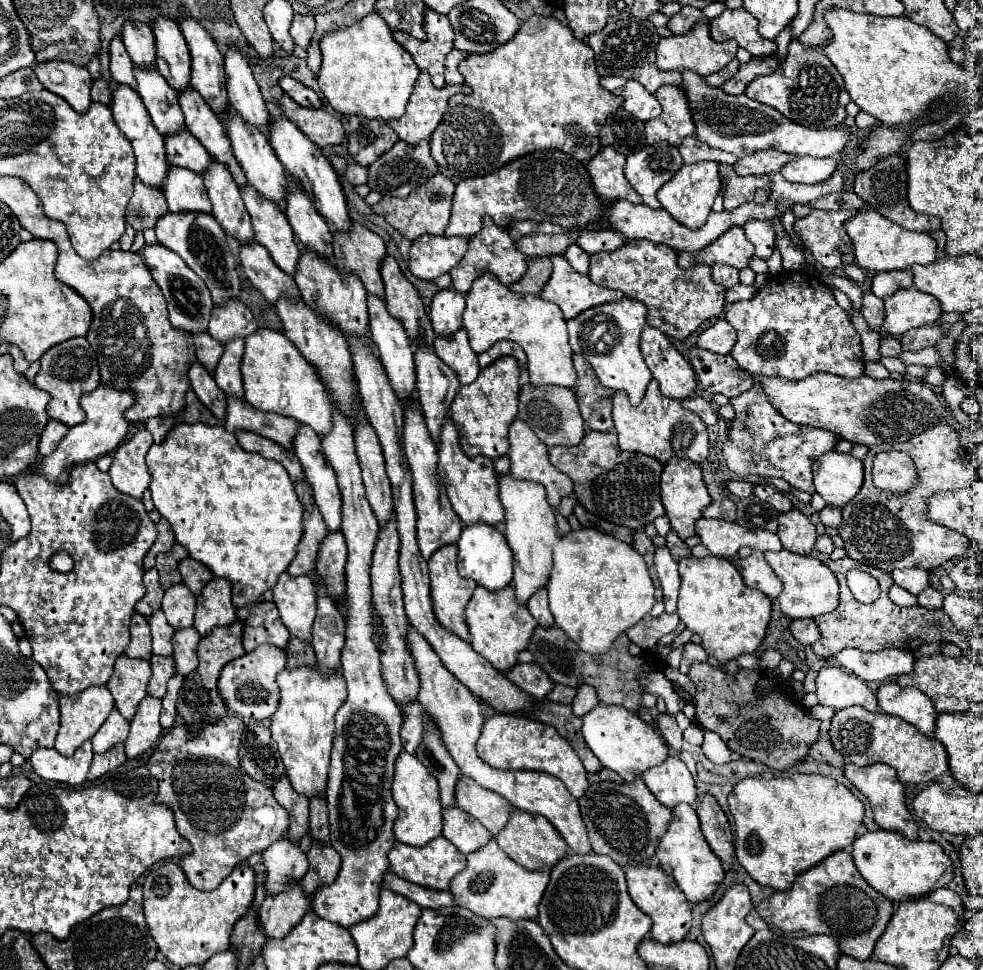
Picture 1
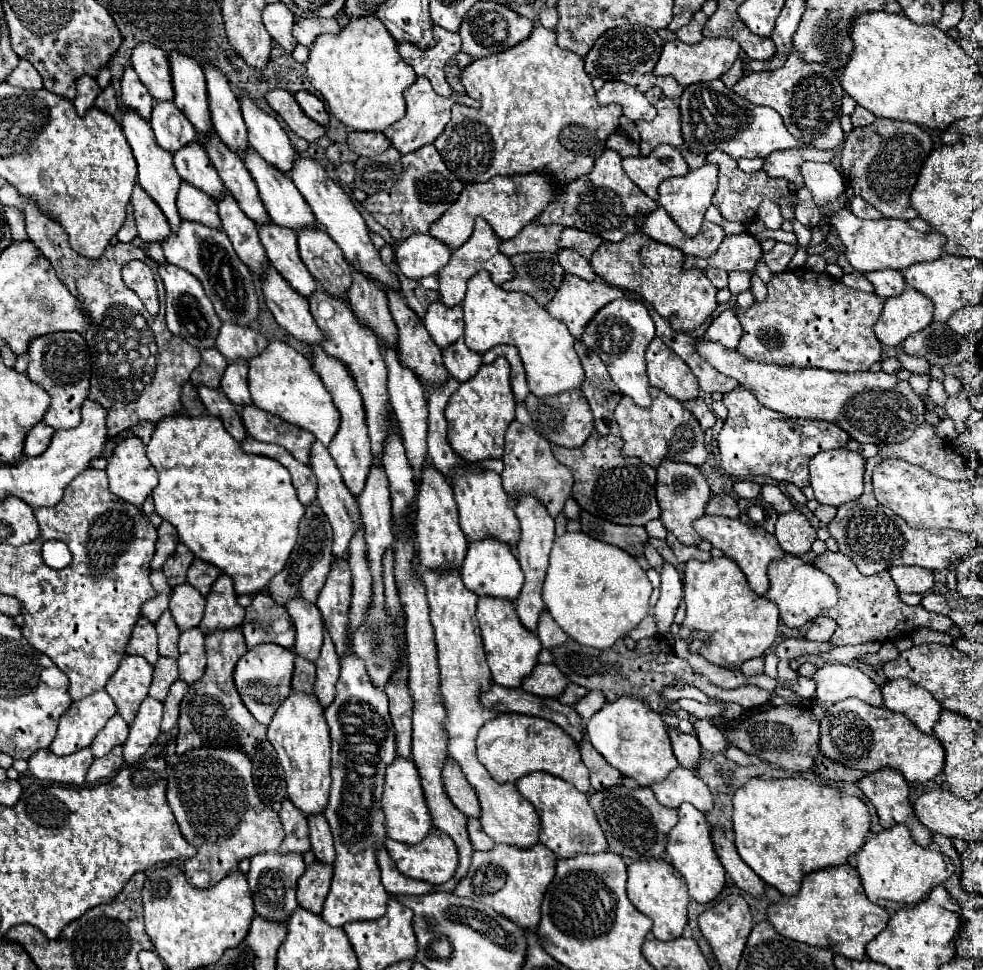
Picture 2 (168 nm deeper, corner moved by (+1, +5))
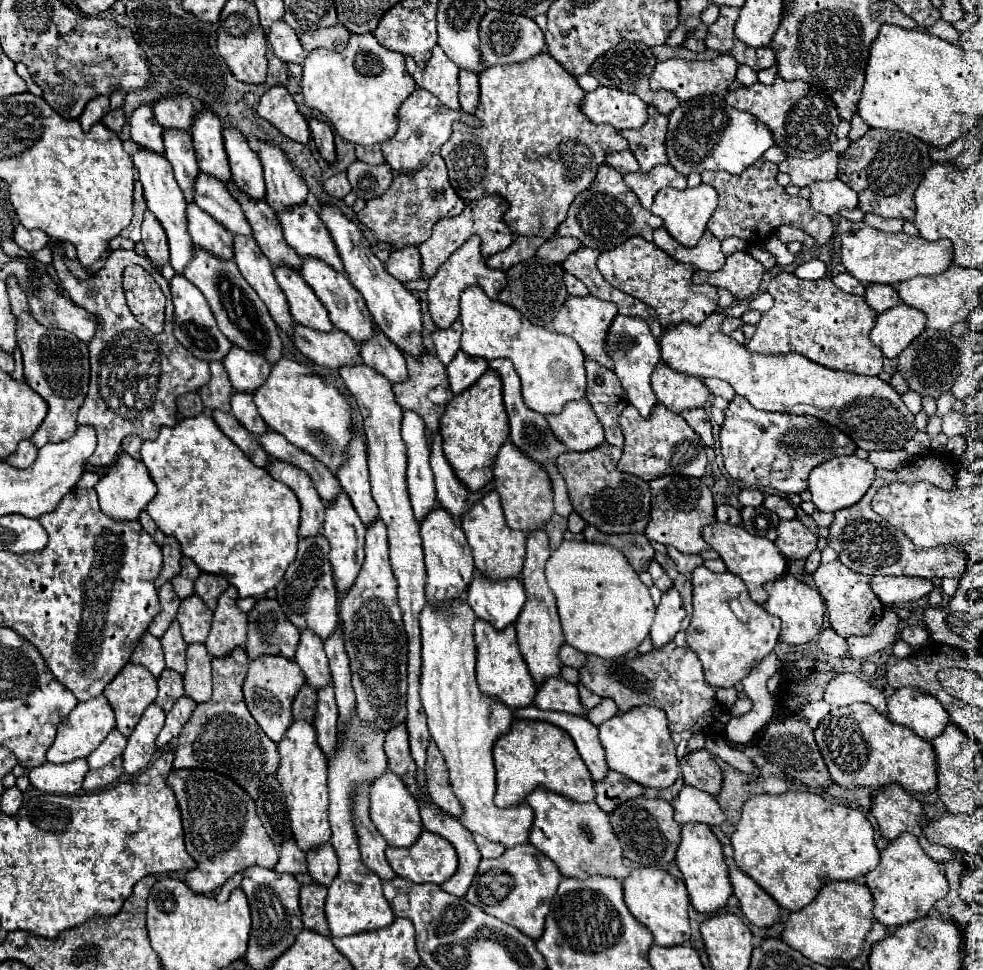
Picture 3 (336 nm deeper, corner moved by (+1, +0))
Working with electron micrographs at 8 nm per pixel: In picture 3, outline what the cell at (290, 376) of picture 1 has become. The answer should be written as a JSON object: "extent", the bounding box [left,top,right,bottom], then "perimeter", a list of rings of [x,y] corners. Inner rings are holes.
{"extent":[253,358,353,474],"perimeter":[[[283,358],[271,368],[267,382],[253,394],[253,400],[255,400],[255,406],[261,414],[261,418],[267,422],[267,426],[271,430],[283,434],[291,444],[309,452],[313,458],[317,458],[321,464],[325,464],[331,474],[339,472],[343,460],[347,458],[347,444],[351,442],[353,420],[351,420],[349,402],[343,398],[343,394],[333,384],[329,384],[325,378],[313,374],[305,364]]]}

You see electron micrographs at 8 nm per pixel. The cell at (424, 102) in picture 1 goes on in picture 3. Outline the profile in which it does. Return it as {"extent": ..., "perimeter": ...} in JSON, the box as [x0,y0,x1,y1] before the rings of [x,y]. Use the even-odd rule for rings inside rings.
{"extent":[381,88,479,174],"perimeter":[[[417,88],[407,100],[405,104],[397,110],[397,118],[399,118],[399,128],[397,128],[397,134],[383,142],[381,144],[381,150],[383,150],[383,156],[385,156],[385,162],[397,170],[397,172],[403,172],[403,174],[409,174],[409,172],[415,172],[419,168],[423,168],[423,164],[427,164],[427,160],[431,160],[431,156],[435,152],[439,152],[439,148],[449,140],[451,136],[451,124],[453,122],[463,122],[467,126],[479,126],[479,118],[473,116],[473,114],[467,114],[463,110],[455,112],[455,110],[449,110],[445,108],[431,92],[427,90],[421,90]]]}

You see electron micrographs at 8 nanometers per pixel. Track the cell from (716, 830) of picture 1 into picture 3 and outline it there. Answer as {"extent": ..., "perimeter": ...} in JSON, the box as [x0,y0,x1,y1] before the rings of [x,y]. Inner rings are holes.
{"extent":[729,866,781,928],"perimeter":[[[733,866],[729,876],[731,876],[731,884],[735,890],[735,896],[739,898],[745,918],[753,926],[759,926],[759,928],[773,926],[781,916],[779,904],[763,888],[759,888],[759,884],[755,884],[747,874],[743,874],[739,868]]]}

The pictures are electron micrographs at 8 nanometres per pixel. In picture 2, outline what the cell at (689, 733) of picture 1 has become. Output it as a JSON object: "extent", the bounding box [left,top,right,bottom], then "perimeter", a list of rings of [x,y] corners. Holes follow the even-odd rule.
{"extent":[693,719,727,751],"perimeter":[[[697,719],[693,723],[693,729],[695,729],[695,735],[703,749],[709,749],[709,751],[725,751],[727,749],[727,741],[721,735],[721,731],[715,725],[711,725],[707,719]]]}

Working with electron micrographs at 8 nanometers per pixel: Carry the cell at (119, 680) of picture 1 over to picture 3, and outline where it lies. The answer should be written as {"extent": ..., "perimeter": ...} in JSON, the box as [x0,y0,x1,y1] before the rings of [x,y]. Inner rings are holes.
{"extent":[103,662,157,736],"perimeter":[[[129,662],[119,672],[119,676],[115,676],[111,684],[107,684],[103,696],[115,712],[117,730],[123,736],[129,736],[145,708],[153,704],[157,696],[157,678],[151,676],[151,672],[141,664]]]}

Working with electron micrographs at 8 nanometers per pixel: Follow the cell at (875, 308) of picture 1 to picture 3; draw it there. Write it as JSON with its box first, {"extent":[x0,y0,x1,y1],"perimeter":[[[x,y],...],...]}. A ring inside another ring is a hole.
{"extent":[831,272,865,296],"perimeter":[[[847,272],[845,274],[837,274],[831,280],[843,292],[849,292],[849,294],[855,294],[855,296],[863,296],[865,294],[865,286],[859,280],[855,280],[851,274],[847,274]]]}

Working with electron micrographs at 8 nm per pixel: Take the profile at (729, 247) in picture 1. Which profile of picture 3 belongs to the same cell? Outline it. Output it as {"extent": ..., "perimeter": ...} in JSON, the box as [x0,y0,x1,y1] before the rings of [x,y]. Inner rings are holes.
{"extent":[693,252,765,300],"perimeter":[[[735,252],[727,256],[727,262],[719,272],[695,270],[693,282],[695,284],[707,282],[707,284],[713,284],[715,288],[725,288],[737,300],[747,300],[759,290],[763,282],[763,274],[765,274],[765,268],[761,266],[761,262],[757,262],[747,252]]]}

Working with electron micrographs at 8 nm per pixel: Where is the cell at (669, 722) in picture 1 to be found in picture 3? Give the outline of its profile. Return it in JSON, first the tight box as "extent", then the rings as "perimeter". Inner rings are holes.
{"extent":[681,750,723,796],"perimeter":[[[697,750],[687,754],[681,760],[681,770],[683,770],[683,780],[689,786],[709,792],[711,796],[717,796],[721,792],[723,772],[717,766],[717,762],[711,760],[707,750]]]}

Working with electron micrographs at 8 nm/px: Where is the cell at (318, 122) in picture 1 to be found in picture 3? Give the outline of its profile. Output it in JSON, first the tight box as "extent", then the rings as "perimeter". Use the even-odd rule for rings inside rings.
{"extent":[257,86,309,144],"perimeter":[[[285,86],[269,88],[261,96],[257,114],[261,118],[267,118],[287,138],[301,142],[301,144],[309,142],[307,120],[299,114],[299,110],[297,110],[297,106],[295,106],[295,102]]]}

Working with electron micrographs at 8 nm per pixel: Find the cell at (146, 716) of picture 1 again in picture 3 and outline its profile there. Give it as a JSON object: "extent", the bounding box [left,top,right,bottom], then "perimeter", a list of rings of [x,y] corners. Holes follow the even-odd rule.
{"extent":[123,704,165,774],"perimeter":[[[151,704],[139,724],[135,726],[133,734],[127,738],[127,748],[123,752],[123,768],[127,774],[137,774],[143,770],[155,752],[155,738],[165,724],[165,712]]]}

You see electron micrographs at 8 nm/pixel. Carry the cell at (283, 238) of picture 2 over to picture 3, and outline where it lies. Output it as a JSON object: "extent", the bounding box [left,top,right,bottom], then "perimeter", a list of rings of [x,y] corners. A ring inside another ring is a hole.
{"extent":[273,266,333,332],"perimeter":[[[279,266],[275,268],[273,274],[281,290],[287,296],[291,316],[295,322],[307,328],[313,328],[313,330],[321,330],[321,332],[333,330],[333,322],[329,320],[325,306],[321,304],[321,300],[315,296],[315,292],[305,284],[305,280],[297,272],[293,272],[287,266]]]}

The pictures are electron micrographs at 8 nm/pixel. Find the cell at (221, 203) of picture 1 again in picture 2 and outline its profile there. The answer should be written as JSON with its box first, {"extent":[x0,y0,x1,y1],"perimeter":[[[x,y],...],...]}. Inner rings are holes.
{"extent":[217,193,267,275],"perimeter":[[[223,193],[223,199],[219,199],[217,207],[223,231],[229,235],[239,259],[259,275],[267,265],[267,255],[259,241],[257,225],[251,223],[247,215],[243,215],[239,203],[235,203],[229,193]]]}

